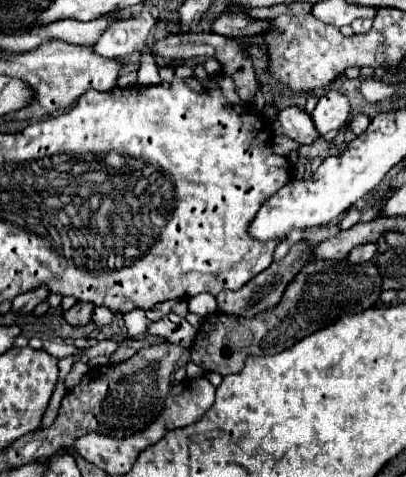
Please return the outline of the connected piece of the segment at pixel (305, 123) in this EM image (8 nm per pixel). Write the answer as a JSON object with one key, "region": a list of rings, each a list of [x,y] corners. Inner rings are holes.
{"region":[[[286,107],[280,111],[278,119],[274,121],[274,133],[292,137],[302,145],[310,145],[320,137],[318,131],[314,131],[314,121],[310,115],[298,107]]]}

